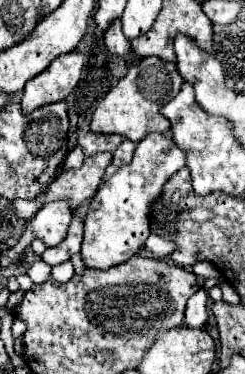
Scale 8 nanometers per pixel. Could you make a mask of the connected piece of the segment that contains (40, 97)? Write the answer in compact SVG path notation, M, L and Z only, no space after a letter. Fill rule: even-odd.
M76 51L56 57L38 77L26 83L20 99L22 113L30 115L38 107L64 101L76 87L82 67L84 67L84 55Z

